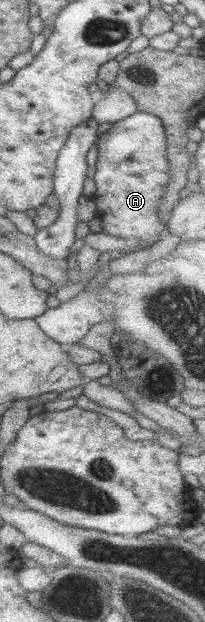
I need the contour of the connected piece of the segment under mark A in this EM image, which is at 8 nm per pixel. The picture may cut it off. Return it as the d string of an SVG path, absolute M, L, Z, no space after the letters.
M138 111L120 122L113 123L106 132L99 134L96 142L99 156L93 177L96 182L96 191L92 195L92 199L97 207L96 216L102 219L102 231L126 239L140 239L138 249L149 248L154 243L154 239L160 237L158 233L166 226L160 221L160 209L158 209L160 201L164 198L168 180L170 180L165 127L160 118Z

